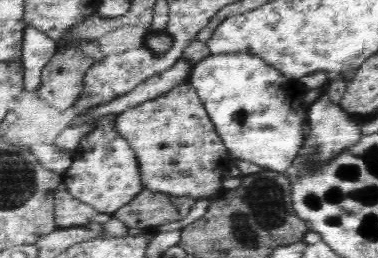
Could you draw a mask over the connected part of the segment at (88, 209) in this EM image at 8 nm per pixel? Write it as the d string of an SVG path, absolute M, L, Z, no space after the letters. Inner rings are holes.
M64 182L55 189L55 223L56 227L68 228L73 226L87 226L89 223L104 224L109 221L107 213L98 212L94 207L75 199Z

